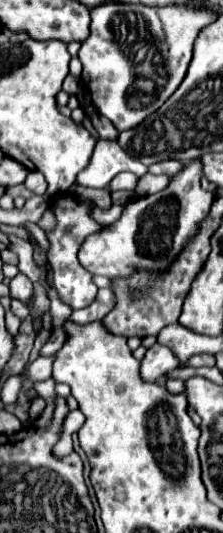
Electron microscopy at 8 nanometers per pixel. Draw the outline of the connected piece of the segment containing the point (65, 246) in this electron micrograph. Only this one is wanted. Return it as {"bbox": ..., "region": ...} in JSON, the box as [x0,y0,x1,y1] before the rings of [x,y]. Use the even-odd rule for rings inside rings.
{"bbox":[45,197,105,309],"region":[[[73,197],[73,207],[55,207],[55,201],[51,203],[51,209],[55,213],[57,225],[51,231],[45,231],[47,241],[49,241],[49,251],[47,251],[47,259],[53,271],[53,285],[59,293],[59,299],[63,303],[67,303],[71,309],[83,309],[87,305],[93,303],[93,297],[97,295],[97,287],[93,285],[93,275],[81,267],[77,253],[83,245],[83,241],[93,235],[99,233],[99,229],[105,229],[105,225],[97,223],[91,217],[91,209],[93,209],[93,201],[87,197]]]}

